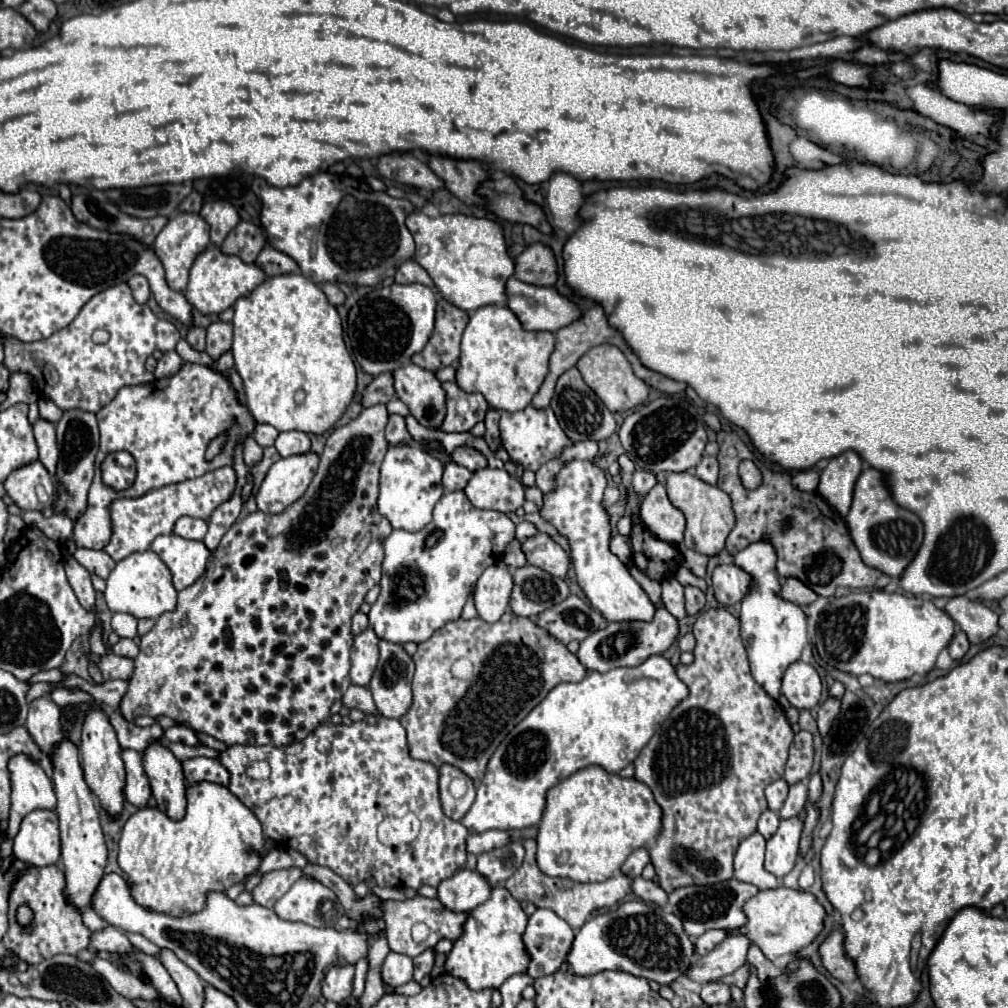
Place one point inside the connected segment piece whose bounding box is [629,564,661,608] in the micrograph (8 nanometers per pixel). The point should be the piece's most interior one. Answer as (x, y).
(653, 589)

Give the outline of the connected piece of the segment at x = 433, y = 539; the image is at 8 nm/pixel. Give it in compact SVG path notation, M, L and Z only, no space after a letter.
M445 492L435 506L433 520L425 528L419 532L393 530L391 536L383 540L385 560L381 594L369 612L369 622L375 634L397 644L419 644L431 638L431 634L443 628L447 622L459 620L473 582L477 582L479 574L483 574L483 570L495 562L495 550L499 550L495 544L501 544L501 550L505 550L511 540L515 540L515 524L503 512L479 510L471 506L465 492Z

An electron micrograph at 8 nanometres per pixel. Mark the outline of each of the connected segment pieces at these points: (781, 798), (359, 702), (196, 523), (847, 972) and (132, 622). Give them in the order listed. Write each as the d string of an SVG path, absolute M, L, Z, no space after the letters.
M783 778L771 782L771 784L765 788L765 796L767 796L767 802L769 802L769 810L777 812L777 810L783 806L783 802L785 802L785 798L787 798L787 790L789 790L789 784L787 784Z
M349 686L347 692L343 694L341 702L343 702L345 708L357 708L357 710L361 710L363 714L375 714L375 716L379 716L377 706L375 706L375 702L373 702L373 698L371 698L371 692L369 692L367 688Z
M183 516L175 522L175 528L173 532L181 538L187 538L187 540L203 540L205 532L207 532L207 522L201 520L201 518L189 518L189 516Z
M833 930L819 946L819 956L821 956L821 964L825 966L825 970L841 980L841 982L855 982L857 974L855 974L855 966L851 960L847 960L845 950L843 950L843 932L841 930Z
M113 614L111 626L121 638L135 638L137 636L137 620L131 614Z

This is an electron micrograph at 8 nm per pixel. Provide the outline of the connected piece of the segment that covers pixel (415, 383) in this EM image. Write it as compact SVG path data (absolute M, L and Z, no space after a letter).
M409 362L397 368L393 378L395 394L407 404L415 420L429 430L439 430L447 416L447 394L443 394L443 384L437 376Z

